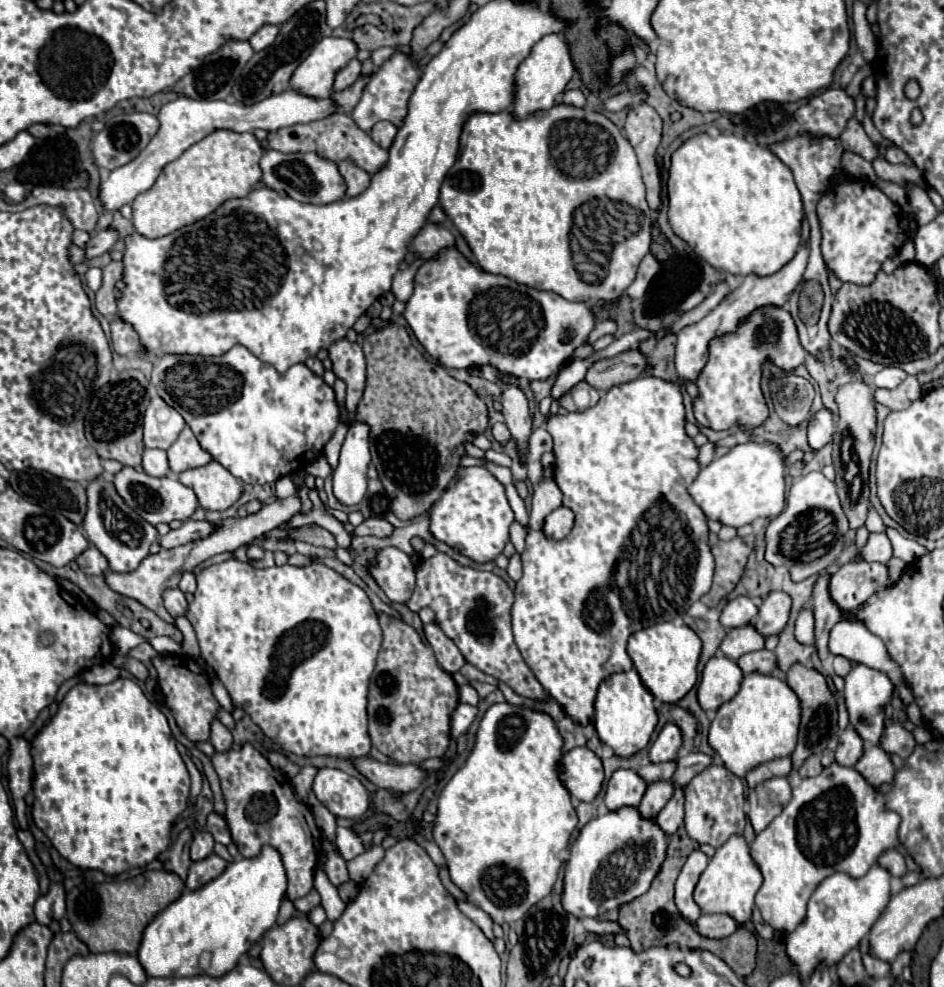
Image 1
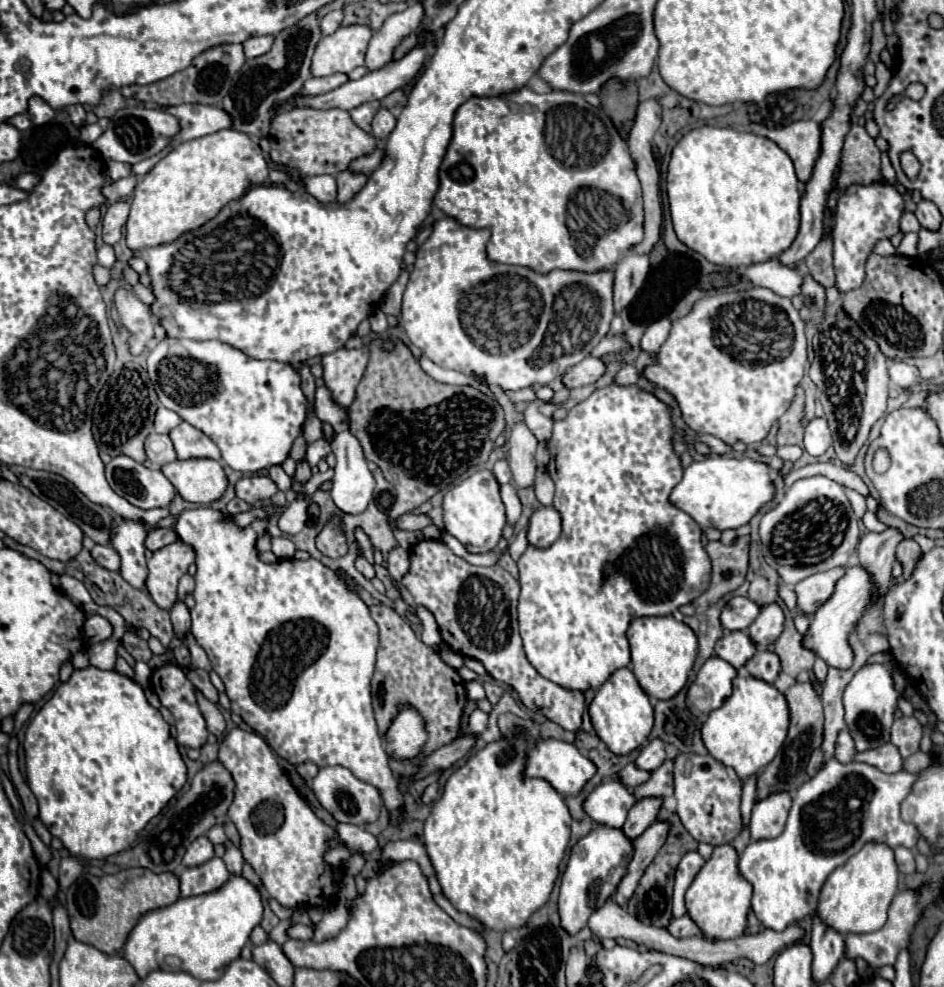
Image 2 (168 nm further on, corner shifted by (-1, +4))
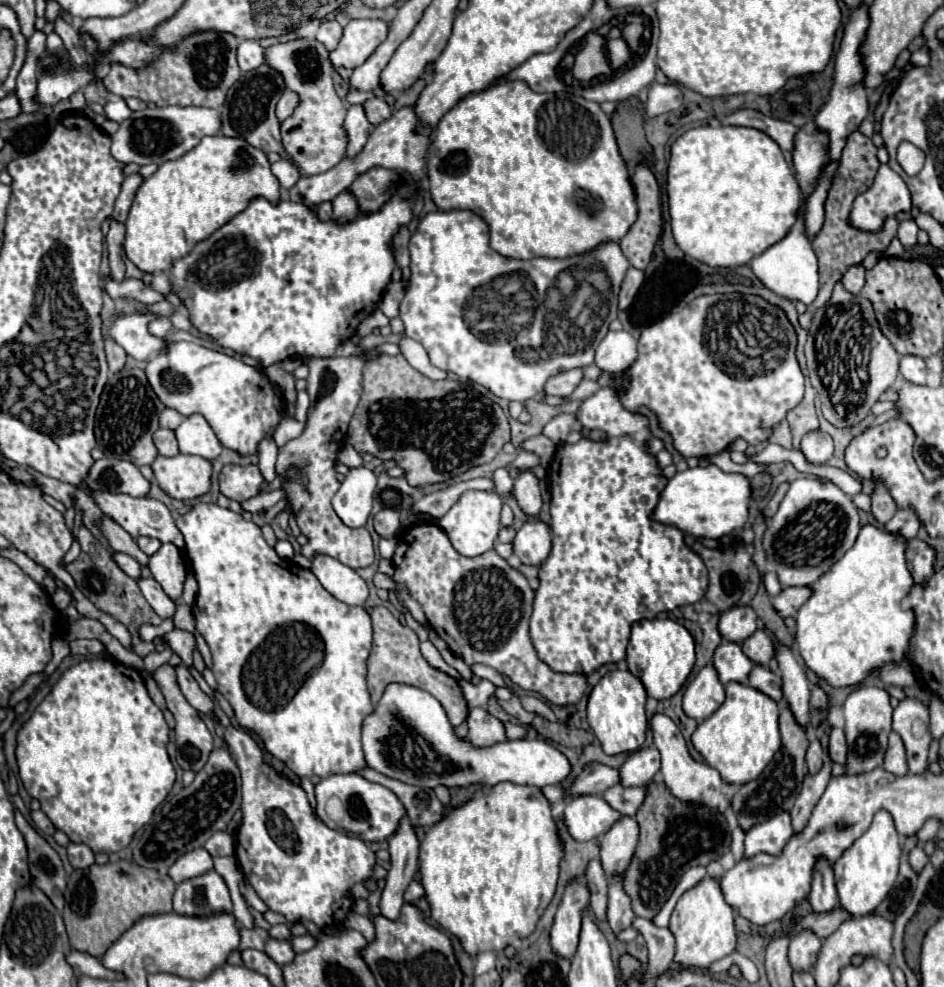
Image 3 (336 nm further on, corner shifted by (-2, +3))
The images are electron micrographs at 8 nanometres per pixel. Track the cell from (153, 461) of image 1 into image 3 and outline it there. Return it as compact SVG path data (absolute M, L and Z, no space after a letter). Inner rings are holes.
M159 428L153 436L155 440L155 446L159 450L159 454L163 456L177 456L179 454L179 448L177 448L177 438L175 438L175 432L173 430L163 430Z

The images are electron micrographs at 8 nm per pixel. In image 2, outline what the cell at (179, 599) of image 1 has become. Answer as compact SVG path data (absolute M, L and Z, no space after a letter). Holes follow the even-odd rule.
M184 601L174 603L174 607L170 609L170 617L172 617L172 625L176 633L184 635L186 629L190 629L190 609L186 607Z

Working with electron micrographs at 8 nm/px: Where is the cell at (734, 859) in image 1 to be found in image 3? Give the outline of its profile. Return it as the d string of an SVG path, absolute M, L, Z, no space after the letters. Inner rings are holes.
M713 878L701 880L695 888L687 890L669 920L669 930L675 936L675 958L673 962L683 968L707 968L715 960L721 960L735 952L735 940L737 932L733 926L735 910L725 902L719 882Z

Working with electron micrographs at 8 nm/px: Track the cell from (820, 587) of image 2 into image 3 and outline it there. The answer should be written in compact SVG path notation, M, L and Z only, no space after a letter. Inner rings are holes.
M807 586L803 588L783 588L781 594L777 594L775 598L771 598L773 608L783 616L795 616L797 610L803 606L803 602L809 598L811 590Z

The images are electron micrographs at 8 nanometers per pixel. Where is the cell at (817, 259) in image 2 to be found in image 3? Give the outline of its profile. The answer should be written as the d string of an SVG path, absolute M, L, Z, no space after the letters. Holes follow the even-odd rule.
M853 132L845 142L841 162L835 170L831 190L827 192L827 200L823 204L825 206L825 222L823 222L823 228L819 230L819 234L813 240L813 250L819 258L819 282L821 282L817 308L827 304L827 300L831 298L833 286L841 280L843 272L847 272L847 268L851 268L851 264L861 264L865 260L865 256L871 254L871 252L883 254L887 250L889 242L895 238L895 232L897 232L897 220L895 218L887 218L879 232L859 232L859 228L849 224L851 204L853 204L855 196L865 192L875 180L875 174L877 174L877 168L879 168L879 160L877 160L875 154L877 154L877 148L861 132Z

